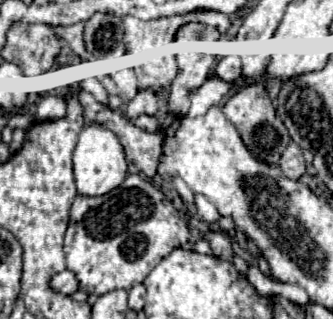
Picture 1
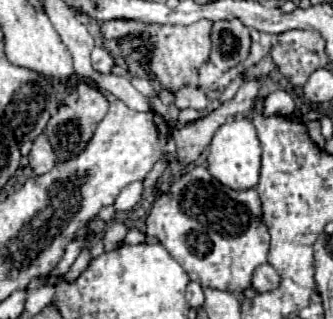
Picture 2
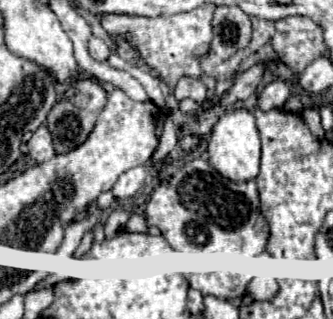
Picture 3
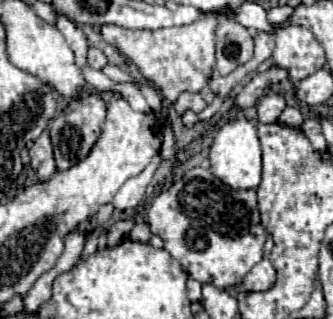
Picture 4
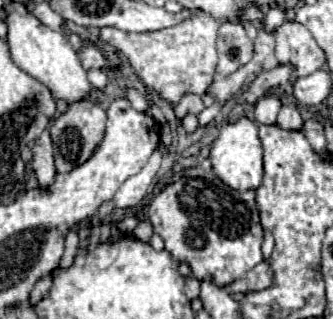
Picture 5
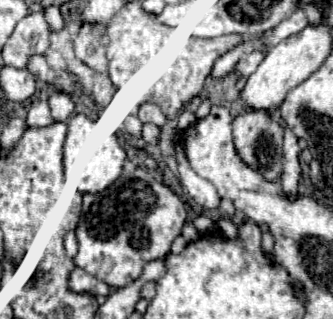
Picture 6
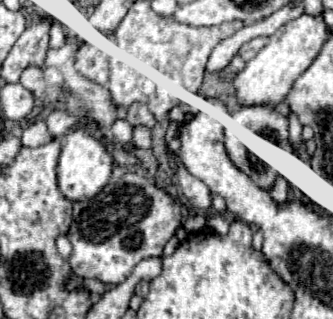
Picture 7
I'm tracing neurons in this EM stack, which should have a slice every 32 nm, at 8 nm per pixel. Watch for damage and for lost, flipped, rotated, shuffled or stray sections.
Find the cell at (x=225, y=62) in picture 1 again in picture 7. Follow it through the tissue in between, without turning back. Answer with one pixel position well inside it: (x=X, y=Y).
(x=250, y=49)

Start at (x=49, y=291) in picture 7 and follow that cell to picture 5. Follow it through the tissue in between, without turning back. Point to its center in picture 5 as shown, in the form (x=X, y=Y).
(x=304, y=192)

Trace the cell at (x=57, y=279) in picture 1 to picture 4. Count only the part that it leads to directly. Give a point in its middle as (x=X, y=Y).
(x=261, y=278)

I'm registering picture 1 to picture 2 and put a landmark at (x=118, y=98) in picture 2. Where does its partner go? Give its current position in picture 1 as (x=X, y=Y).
(x=215, y=104)

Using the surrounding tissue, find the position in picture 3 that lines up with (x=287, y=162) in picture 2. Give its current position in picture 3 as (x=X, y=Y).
(x=286, y=152)

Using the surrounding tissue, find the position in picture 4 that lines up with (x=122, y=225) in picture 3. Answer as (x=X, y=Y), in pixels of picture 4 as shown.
(x=123, y=236)

